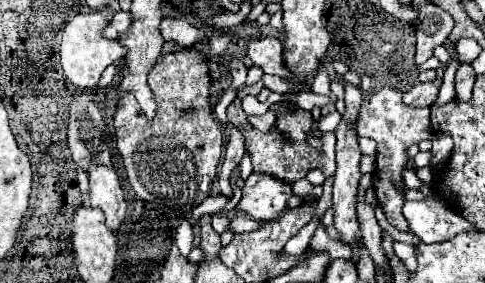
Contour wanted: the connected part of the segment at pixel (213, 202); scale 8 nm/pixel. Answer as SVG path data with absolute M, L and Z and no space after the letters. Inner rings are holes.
M210 195L210 197L208 197L202 205L198 205L192 213L187 213L185 218L194 223L198 217L202 217L202 215L206 215L206 213L210 213L210 215L212 215L212 213L220 213L226 203L228 203L228 199L226 199L224 195Z

